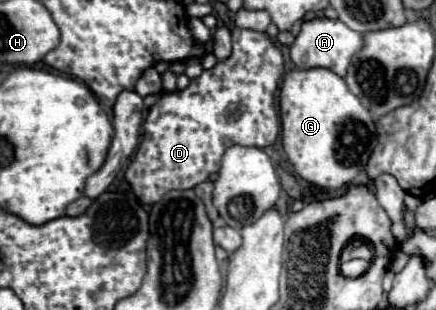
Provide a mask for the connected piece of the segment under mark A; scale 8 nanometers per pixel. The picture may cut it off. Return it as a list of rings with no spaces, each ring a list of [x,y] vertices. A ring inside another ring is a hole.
[[[315,17],[311,21],[303,21],[299,35],[295,37],[293,45],[289,47],[291,61],[295,63],[297,69],[313,69],[313,67],[323,67],[335,71],[339,77],[345,77],[347,65],[351,57],[363,47],[363,35],[357,31],[351,31],[345,23],[339,19],[327,19],[327,17]]]

